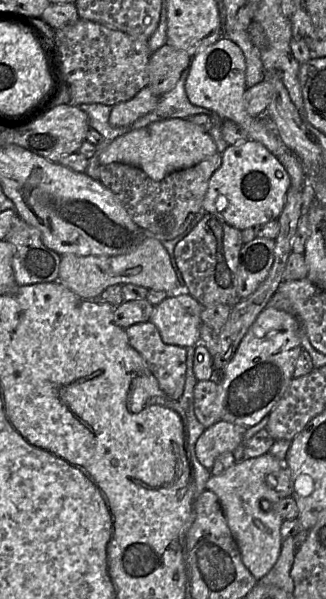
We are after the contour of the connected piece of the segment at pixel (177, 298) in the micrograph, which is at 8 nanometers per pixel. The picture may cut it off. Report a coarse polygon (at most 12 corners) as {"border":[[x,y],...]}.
{"border":[[185,290],[154,306],[164,343],[200,344],[204,307]]}

